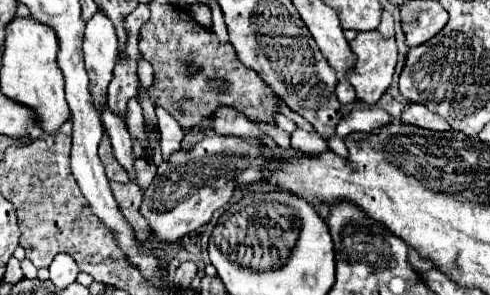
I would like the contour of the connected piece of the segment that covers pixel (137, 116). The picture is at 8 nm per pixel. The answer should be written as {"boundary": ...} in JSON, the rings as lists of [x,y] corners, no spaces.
{"boundary":[[[133,97],[129,101],[129,119],[127,119],[127,129],[131,133],[131,139],[137,139],[139,145],[143,147],[143,153],[149,149],[147,135],[145,135],[145,125],[143,125],[143,109],[139,101]]]}

